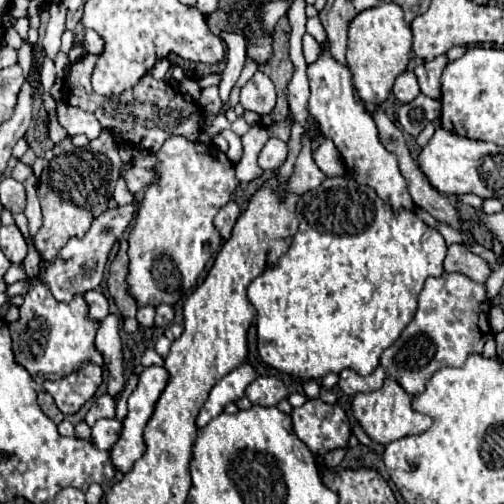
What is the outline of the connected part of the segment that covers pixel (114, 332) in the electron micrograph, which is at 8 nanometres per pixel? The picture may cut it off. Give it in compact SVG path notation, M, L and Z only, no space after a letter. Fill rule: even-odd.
M109 314L101 322L101 326L97 330L95 346L103 354L107 366L109 366L107 394L115 398L123 390L123 386L125 386L123 356L121 356L121 338L119 338L119 318L115 314Z

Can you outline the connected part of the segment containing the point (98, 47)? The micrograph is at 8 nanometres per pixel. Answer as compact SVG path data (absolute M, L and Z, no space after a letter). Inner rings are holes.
M85 30L83 48L85 48L89 54L101 54L101 50L103 50L103 38L101 38L95 30Z

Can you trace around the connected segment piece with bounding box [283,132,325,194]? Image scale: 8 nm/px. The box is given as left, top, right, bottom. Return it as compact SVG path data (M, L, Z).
M307 132L301 136L301 152L295 160L295 170L283 190L283 194L305 194L321 184L325 174L317 168L317 164L311 158L311 142Z

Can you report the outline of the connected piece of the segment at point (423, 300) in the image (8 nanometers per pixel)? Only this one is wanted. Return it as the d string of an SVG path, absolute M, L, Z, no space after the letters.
M443 274L439 278L427 278L421 294L419 308L409 326L401 332L393 346L381 354L381 366L385 374L401 384L401 388L417 396L425 390L425 382L435 370L443 366L463 366L465 360L481 352L485 342L493 336L489 324L491 300L485 284L473 282L465 274Z

